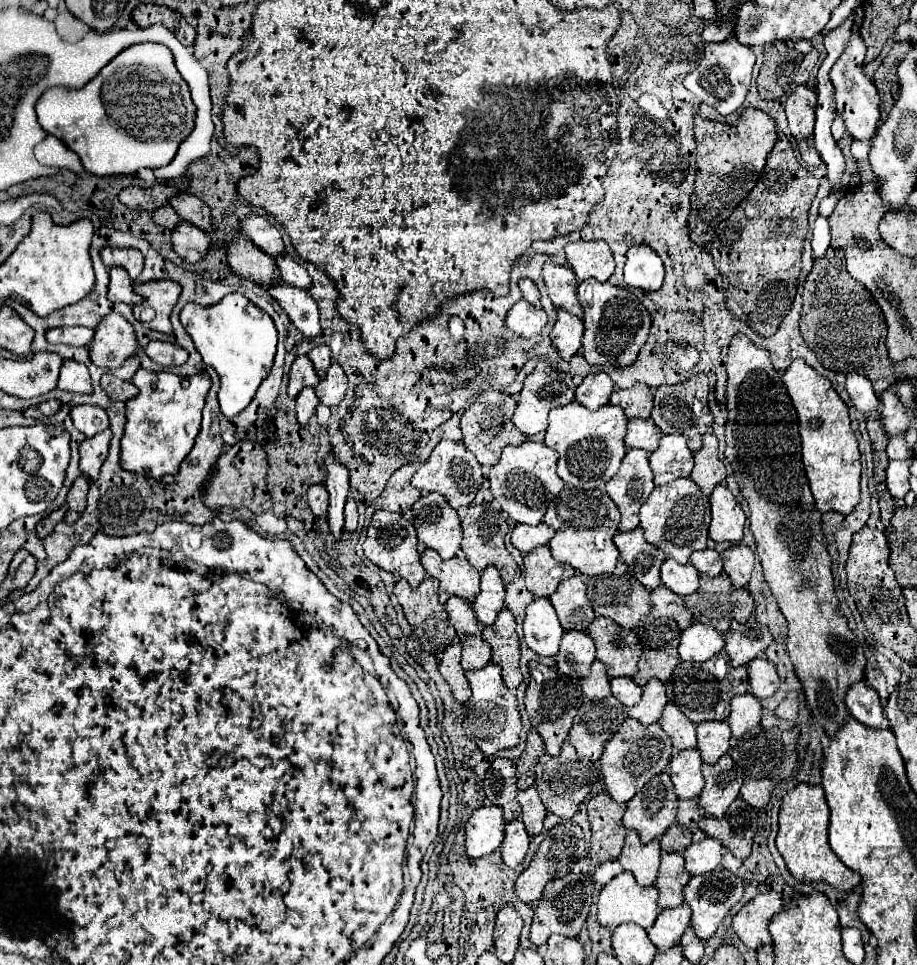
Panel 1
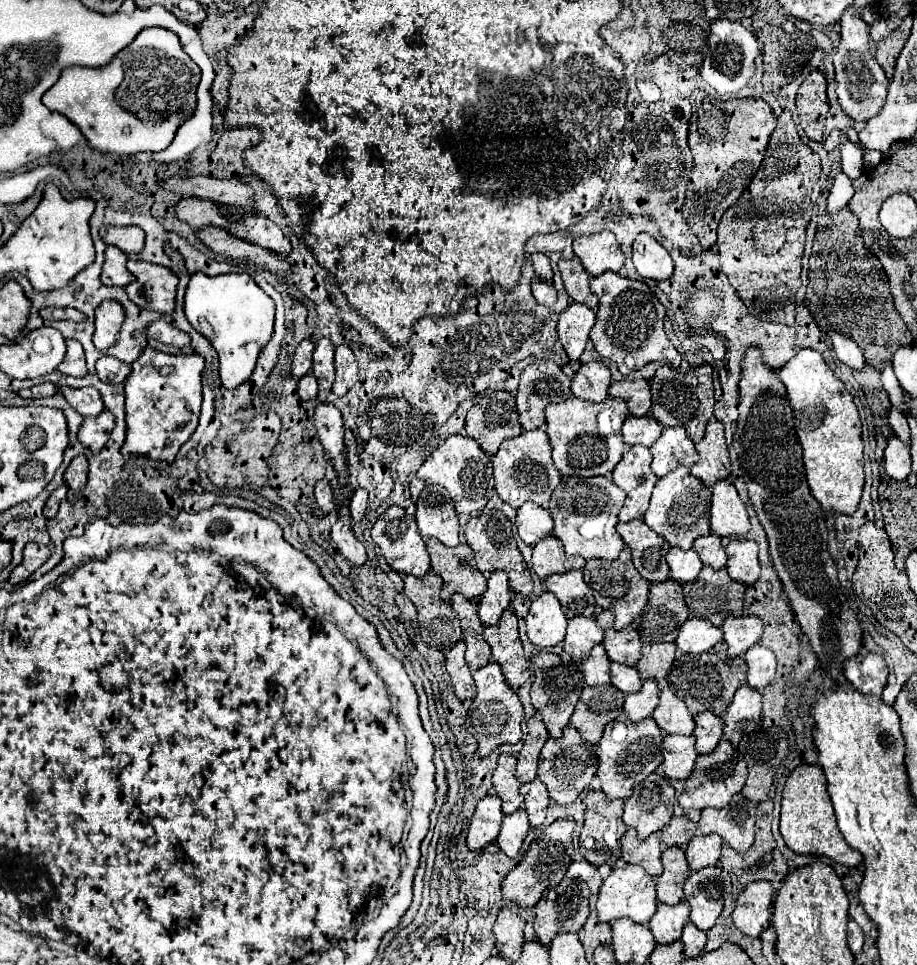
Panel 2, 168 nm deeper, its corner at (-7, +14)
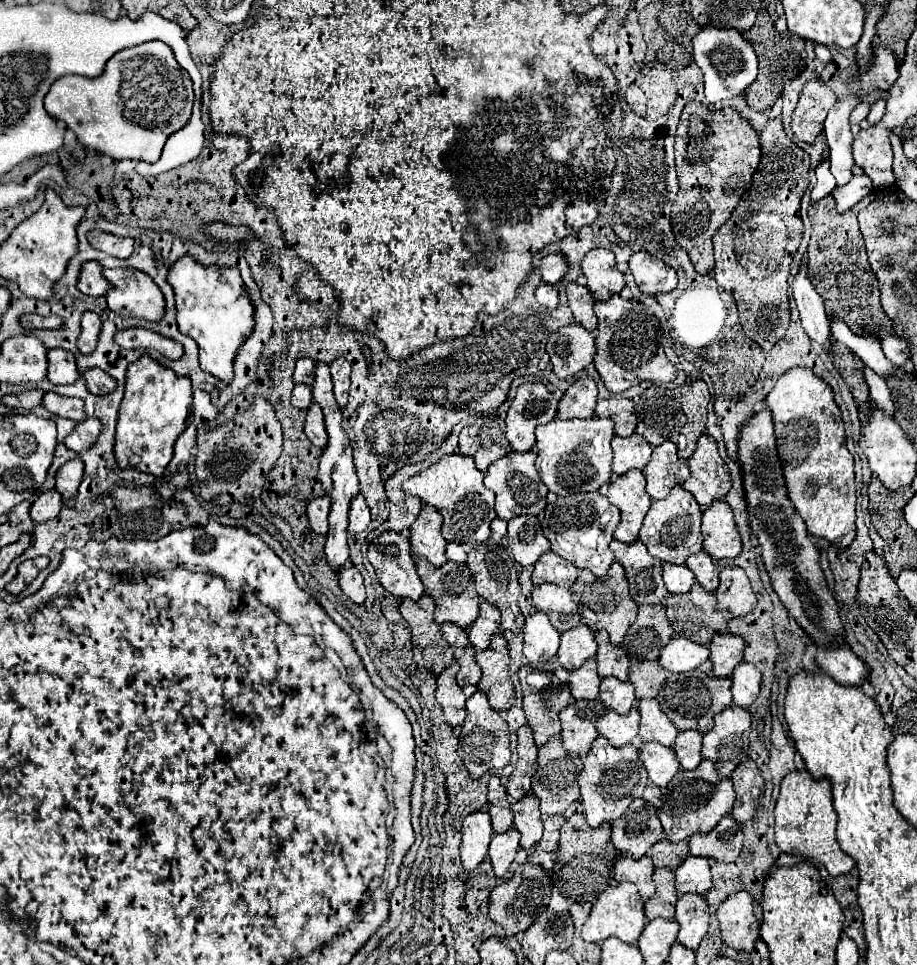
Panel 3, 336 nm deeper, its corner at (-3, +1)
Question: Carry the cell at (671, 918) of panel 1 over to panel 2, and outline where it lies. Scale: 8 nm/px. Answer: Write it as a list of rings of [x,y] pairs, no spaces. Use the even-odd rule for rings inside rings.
[[[681,900],[675,906],[659,904],[657,912],[649,920],[649,930],[655,936],[657,944],[671,944],[681,938],[681,930],[689,920],[689,904]]]

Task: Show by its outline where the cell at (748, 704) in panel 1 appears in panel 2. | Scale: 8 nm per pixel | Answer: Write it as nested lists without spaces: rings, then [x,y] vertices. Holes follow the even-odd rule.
[[[743,684],[737,692],[729,708],[725,710],[723,720],[723,736],[737,748],[745,734],[751,734],[761,720],[761,694],[747,684]]]

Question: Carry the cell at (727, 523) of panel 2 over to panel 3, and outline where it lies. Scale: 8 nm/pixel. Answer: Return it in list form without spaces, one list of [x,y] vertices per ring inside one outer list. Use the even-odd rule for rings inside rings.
[[[713,501],[703,513],[703,547],[713,559],[733,559],[741,553],[741,535],[733,521],[733,511],[727,501]]]

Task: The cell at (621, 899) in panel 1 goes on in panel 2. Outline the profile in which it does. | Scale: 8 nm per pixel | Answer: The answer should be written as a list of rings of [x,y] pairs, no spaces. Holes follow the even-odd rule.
[[[625,864],[623,868],[615,868],[601,884],[599,900],[597,900],[597,916],[601,922],[611,922],[619,918],[631,918],[637,924],[647,924],[657,910],[657,894],[653,878],[635,864]]]

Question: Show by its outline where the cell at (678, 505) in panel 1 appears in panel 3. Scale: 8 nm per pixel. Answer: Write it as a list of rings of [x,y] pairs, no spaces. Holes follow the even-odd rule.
[[[675,485],[665,499],[651,503],[651,509],[647,511],[643,521],[643,529],[639,531],[639,539],[645,543],[653,557],[665,563],[685,563],[689,555],[703,551],[701,515],[701,507],[693,499],[693,495],[681,485]]]

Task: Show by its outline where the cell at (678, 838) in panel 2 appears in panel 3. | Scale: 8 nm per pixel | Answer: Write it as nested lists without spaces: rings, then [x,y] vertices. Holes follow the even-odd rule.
[[[661,839],[651,847],[651,859],[655,867],[669,867],[669,869],[677,869],[685,857],[689,855],[689,845],[687,841],[679,841],[679,843],[671,843],[669,839]]]

